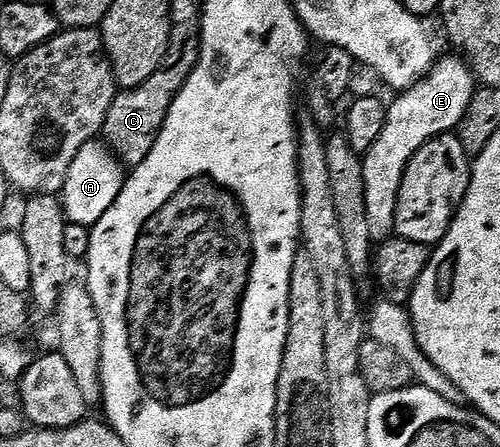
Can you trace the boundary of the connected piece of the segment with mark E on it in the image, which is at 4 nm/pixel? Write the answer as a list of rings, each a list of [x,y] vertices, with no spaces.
[[[454,55],[447,59],[439,58],[431,67],[430,73],[415,87],[401,92],[397,96],[398,100],[389,104],[384,133],[380,133],[372,149],[364,152],[364,193],[368,197],[368,225],[372,225],[372,237],[375,241],[394,235],[396,201],[408,161],[412,161],[414,154],[429,139],[453,132],[466,115],[472,101],[476,90],[476,76],[465,58]]]

